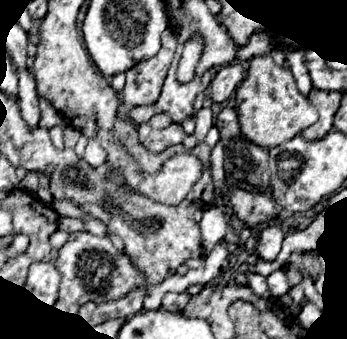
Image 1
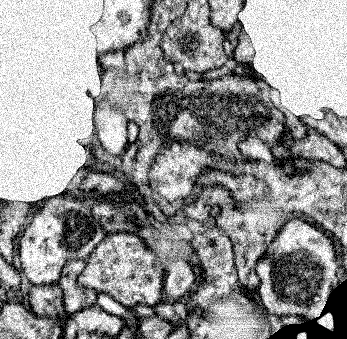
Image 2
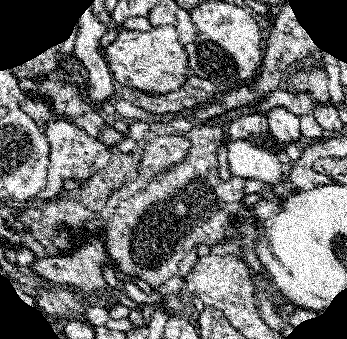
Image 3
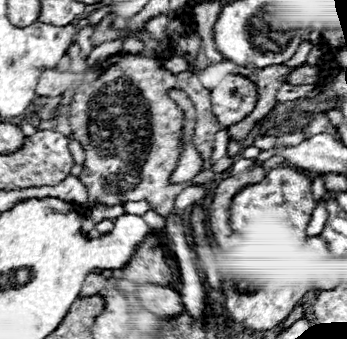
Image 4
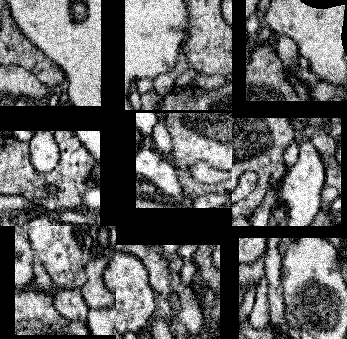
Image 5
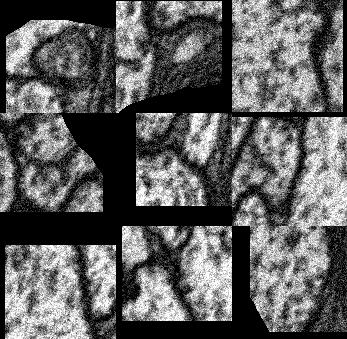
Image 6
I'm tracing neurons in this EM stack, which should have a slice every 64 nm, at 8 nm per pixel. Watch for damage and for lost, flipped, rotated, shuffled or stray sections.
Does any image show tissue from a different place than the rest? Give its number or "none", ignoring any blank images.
6

